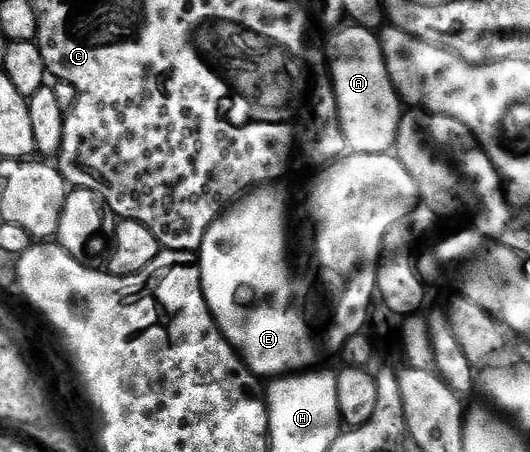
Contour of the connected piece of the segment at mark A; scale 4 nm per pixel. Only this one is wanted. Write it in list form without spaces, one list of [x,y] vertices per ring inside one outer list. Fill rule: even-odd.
[[[347,26],[334,33],[337,33],[332,39],[336,63],[333,61],[330,69],[344,144],[351,154],[389,154],[397,143],[404,105],[390,81],[379,36],[371,28]]]

